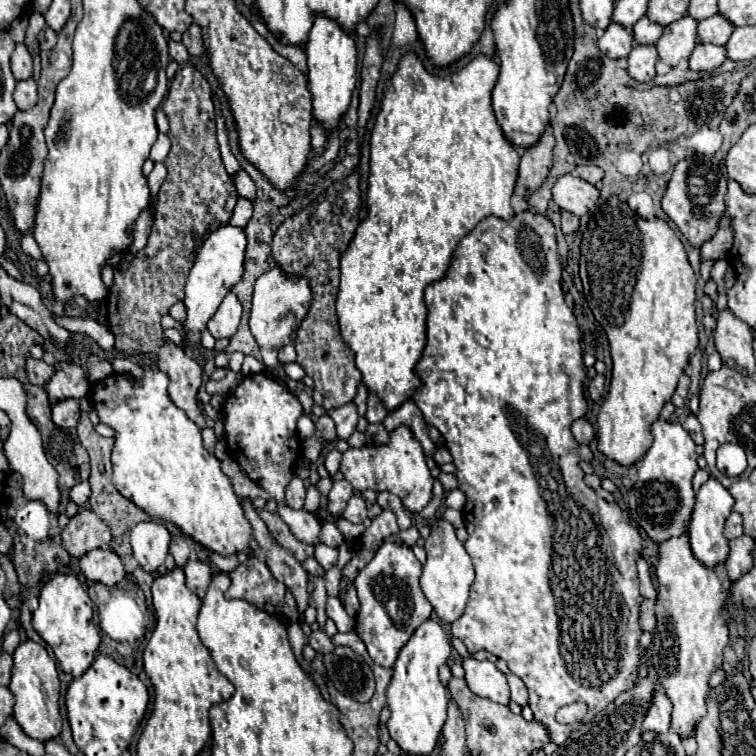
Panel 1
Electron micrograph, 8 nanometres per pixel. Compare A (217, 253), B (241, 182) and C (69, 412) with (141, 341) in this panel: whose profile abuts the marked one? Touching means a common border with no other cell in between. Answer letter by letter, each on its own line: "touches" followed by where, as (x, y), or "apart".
A: touches (196, 253)
B: touches (235, 186)
C: apart

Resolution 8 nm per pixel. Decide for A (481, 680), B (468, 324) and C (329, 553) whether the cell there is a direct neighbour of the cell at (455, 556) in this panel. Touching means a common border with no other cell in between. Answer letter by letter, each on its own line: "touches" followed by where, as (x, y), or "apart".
A: apart
B: touches (471, 584)
C: apart

